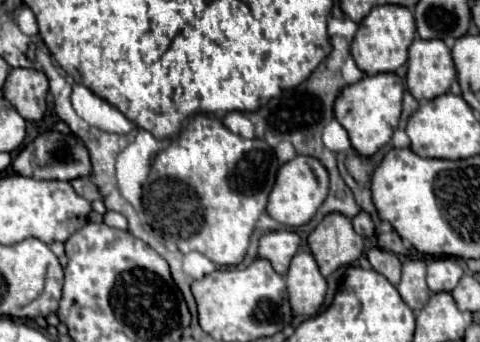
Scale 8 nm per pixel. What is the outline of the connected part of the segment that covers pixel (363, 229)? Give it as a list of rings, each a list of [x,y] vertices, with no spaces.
[[[359,212],[355,218],[351,218],[353,222],[353,228],[355,232],[361,236],[361,238],[371,238],[375,234],[375,228],[373,228],[373,222],[369,218],[367,212]]]

